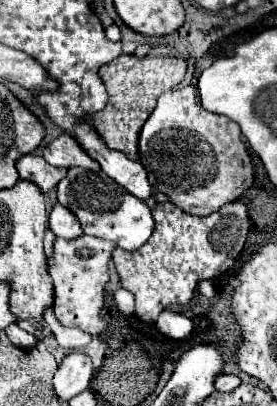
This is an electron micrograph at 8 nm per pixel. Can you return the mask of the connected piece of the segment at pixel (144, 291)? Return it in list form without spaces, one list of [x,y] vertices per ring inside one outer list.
[[[241,201],[223,205],[207,217],[189,215],[173,203],[157,203],[153,219],[155,231],[143,247],[137,251],[125,251],[121,247],[113,249],[113,263],[121,287],[135,295],[135,315],[147,323],[155,323],[159,313],[169,305],[187,305],[201,279],[215,279],[231,269],[249,233],[247,205]]]

